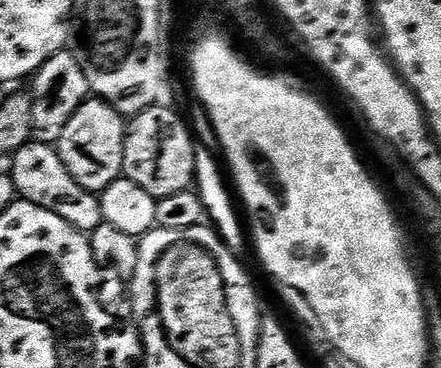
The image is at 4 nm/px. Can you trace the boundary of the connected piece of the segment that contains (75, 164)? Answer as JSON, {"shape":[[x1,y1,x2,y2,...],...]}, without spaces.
{"shape":[[88,100,77,108,73,120,65,124,65,132,61,132,57,149,65,168,81,184,81,188,92,192,102,192,109,184,113,184,123,172,123,135,125,118,102,100]]}

